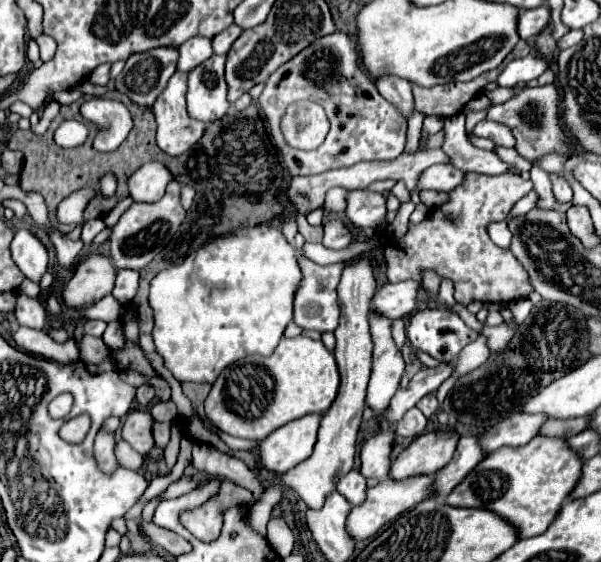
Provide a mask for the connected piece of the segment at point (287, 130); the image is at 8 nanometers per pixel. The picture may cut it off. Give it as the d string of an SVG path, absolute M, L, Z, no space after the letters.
M314 102L292 104L282 118L286 142L294 146L320 146L330 130L330 122L322 106Z

